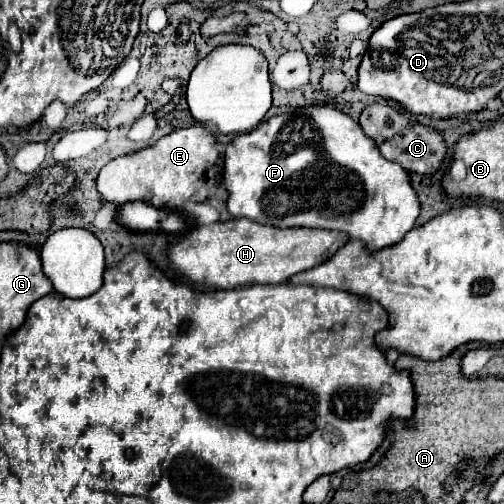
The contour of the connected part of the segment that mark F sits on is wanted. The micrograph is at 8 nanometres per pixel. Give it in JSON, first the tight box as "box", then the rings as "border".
{"box":[224,106,420,252],"border":[[[308,106],[308,108],[296,108],[294,112],[288,114],[280,114],[274,116],[262,124],[258,124],[258,128],[254,128],[248,134],[240,134],[236,136],[228,146],[226,146],[226,158],[224,158],[224,186],[230,192],[228,196],[228,212],[236,218],[250,218],[256,220],[260,224],[268,224],[268,226],[278,226],[278,228],[322,228],[322,230],[338,230],[338,232],[346,232],[350,238],[358,238],[362,240],[368,250],[376,252],[382,250],[386,246],[392,246],[396,242],[400,242],[406,232],[410,232],[416,226],[416,218],[420,214],[420,200],[416,196],[416,190],[410,184],[410,174],[398,164],[398,162],[390,162],[386,160],[378,148],[376,142],[372,142],[368,136],[364,136],[360,124],[350,118],[348,114],[336,110],[334,106]]]}

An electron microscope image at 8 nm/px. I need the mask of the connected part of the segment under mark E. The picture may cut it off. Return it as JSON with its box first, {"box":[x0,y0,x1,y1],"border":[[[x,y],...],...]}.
{"box":[96,124,222,208],"border":[[[196,124],[184,130],[174,130],[144,150],[110,160],[100,170],[96,184],[104,200],[116,202],[120,206],[142,200],[148,204],[152,202],[156,208],[164,208],[168,202],[180,208],[186,202],[204,202],[208,198],[220,174],[220,162],[222,152],[216,146],[214,132]]]}

